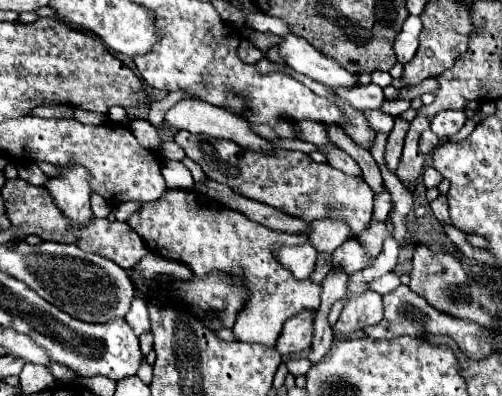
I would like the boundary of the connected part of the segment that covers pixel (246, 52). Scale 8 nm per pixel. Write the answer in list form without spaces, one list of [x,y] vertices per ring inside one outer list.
[[[242,40],[238,46],[238,58],[247,64],[255,64],[263,58],[263,53],[258,48],[254,48],[252,42]]]

